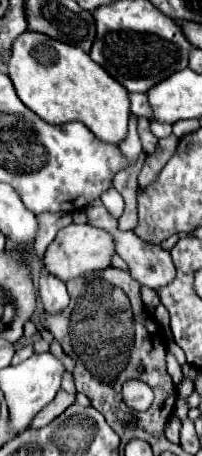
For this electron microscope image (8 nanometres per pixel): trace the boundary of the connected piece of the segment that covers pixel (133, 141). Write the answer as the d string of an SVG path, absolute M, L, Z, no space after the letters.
M131 116L129 118L129 136L121 142L121 152L131 160L129 166L133 166L141 154L141 140L139 140L139 134L137 134L137 116Z

